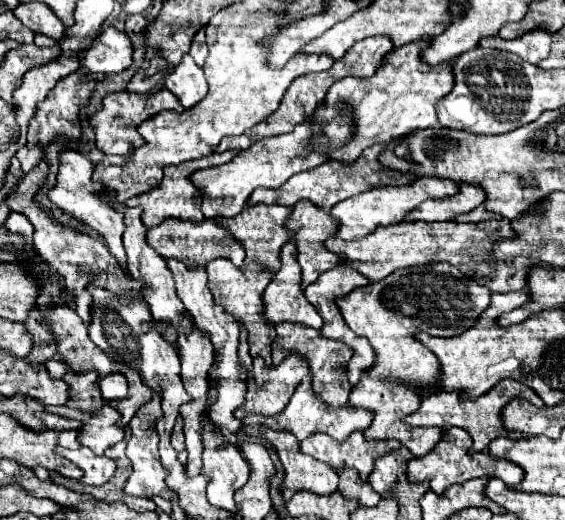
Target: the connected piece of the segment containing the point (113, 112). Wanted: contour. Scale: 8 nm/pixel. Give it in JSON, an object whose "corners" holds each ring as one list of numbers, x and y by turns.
{"corners":[[161,89,161,93,155,93,155,95,137,95,129,91,109,93,103,99,103,109,91,117,91,125,97,137,97,147,107,155,125,155,129,151,129,145,135,145,135,147,145,145,145,139,137,133,137,127,143,121,155,117,163,109,181,111,181,105,177,105,177,97,173,97,173,93,169,93,167,89]]}

